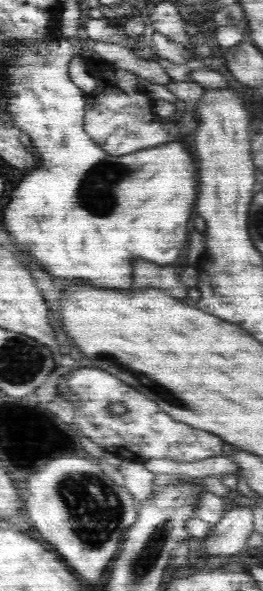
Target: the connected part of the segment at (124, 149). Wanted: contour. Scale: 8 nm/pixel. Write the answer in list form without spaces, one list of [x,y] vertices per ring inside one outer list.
[[[107,62],[93,69],[96,87],[86,95],[83,127],[90,140],[112,156],[124,156],[136,151],[149,149],[169,142],[169,131],[163,127],[164,119],[153,111],[157,100],[148,96],[138,86],[137,73],[107,65]]]

